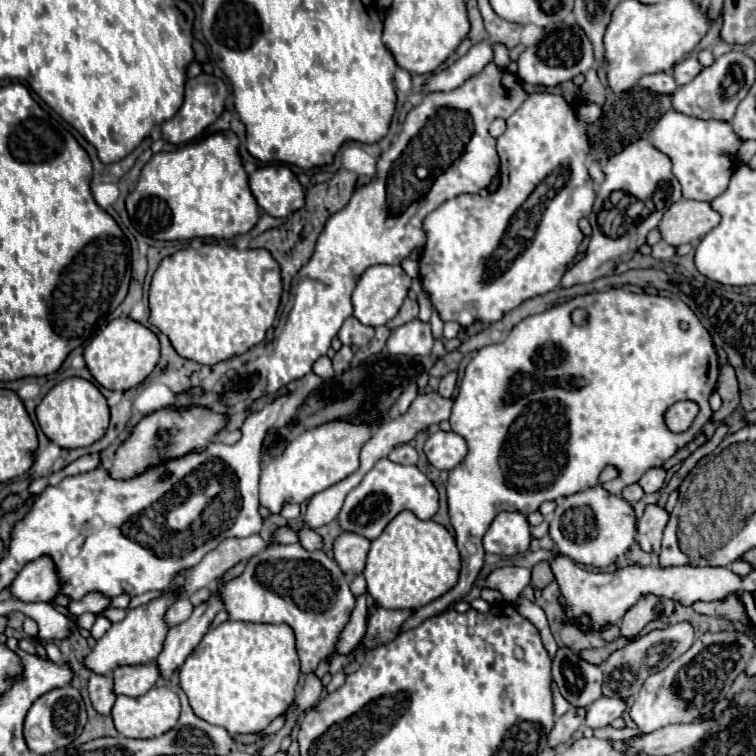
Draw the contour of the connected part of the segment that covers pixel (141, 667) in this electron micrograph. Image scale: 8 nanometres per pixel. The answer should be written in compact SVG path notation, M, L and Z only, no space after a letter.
M151 661L151 663L115 667L113 679L115 679L115 693L117 695L139 697L139 695L147 693L157 683L159 665L157 665L157 661Z

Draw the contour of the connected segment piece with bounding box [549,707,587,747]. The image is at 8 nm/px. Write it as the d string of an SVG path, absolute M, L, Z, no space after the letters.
M571 707L561 719L557 719L555 727L553 727L551 735L549 735L549 745L551 747L565 745L571 739L571 735L583 725L585 713L587 713L585 707Z

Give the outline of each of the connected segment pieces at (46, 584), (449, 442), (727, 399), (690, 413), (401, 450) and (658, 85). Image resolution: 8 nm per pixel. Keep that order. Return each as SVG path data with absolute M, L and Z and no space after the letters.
M43 555L27 563L11 583L11 593L29 603L29 601L53 601L61 591L61 579L57 565L49 555Z
M437 431L425 441L425 455L437 469L455 469L467 455L467 443L453 431Z
M723 365L719 373L719 387L717 393L723 399L721 409L713 415L713 421L727 419L739 407L739 381L735 377L735 369L731 365Z
M679 401L665 411L665 423L673 433L683 433L693 425L697 415L699 407L693 401Z
M397 445L391 453L389 459L395 463L405 463L405 465L415 465L417 463L417 451L411 445Z
M653 73L639 79L639 85L653 91L653 93L673 93L677 89L677 83L667 73Z

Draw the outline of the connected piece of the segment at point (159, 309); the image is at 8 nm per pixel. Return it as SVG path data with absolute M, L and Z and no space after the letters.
M218 242L181 249L165 257L149 289L149 323L169 337L185 359L215 365L265 339L281 301L281 273L265 249L235 251Z

